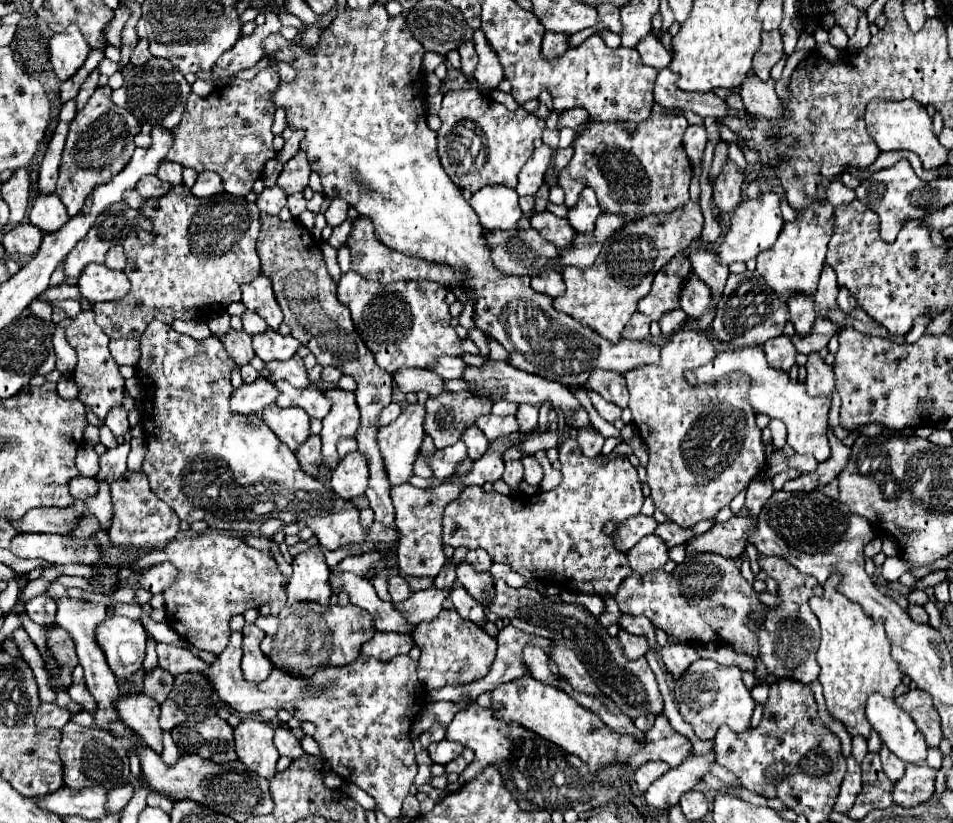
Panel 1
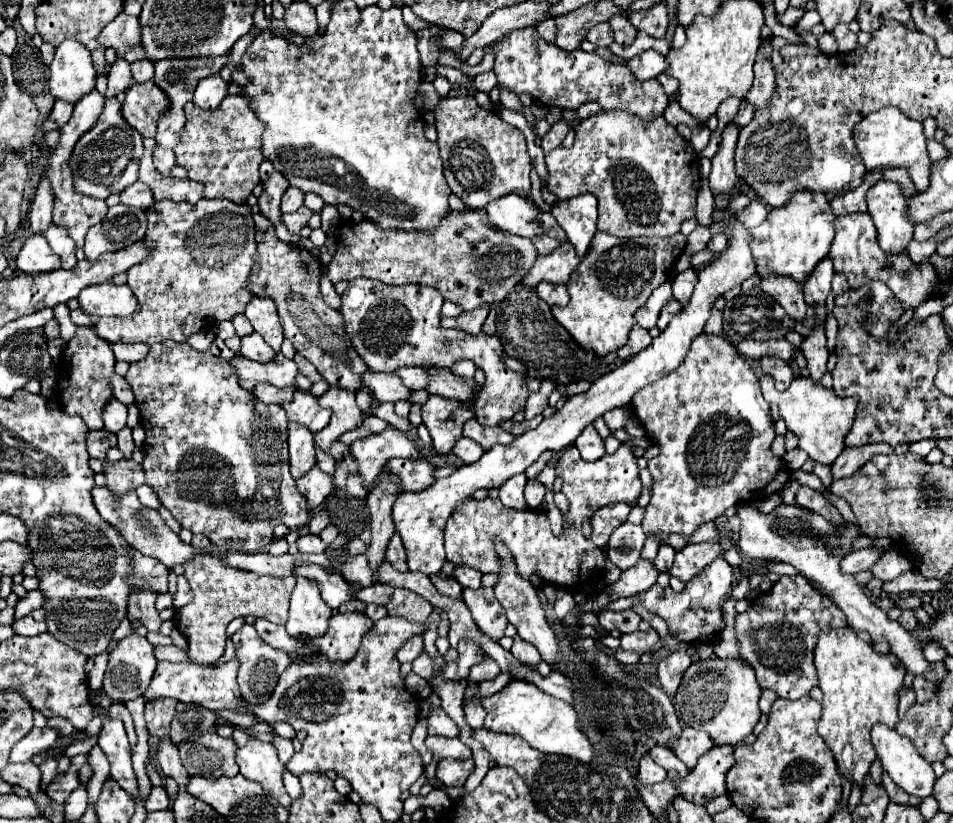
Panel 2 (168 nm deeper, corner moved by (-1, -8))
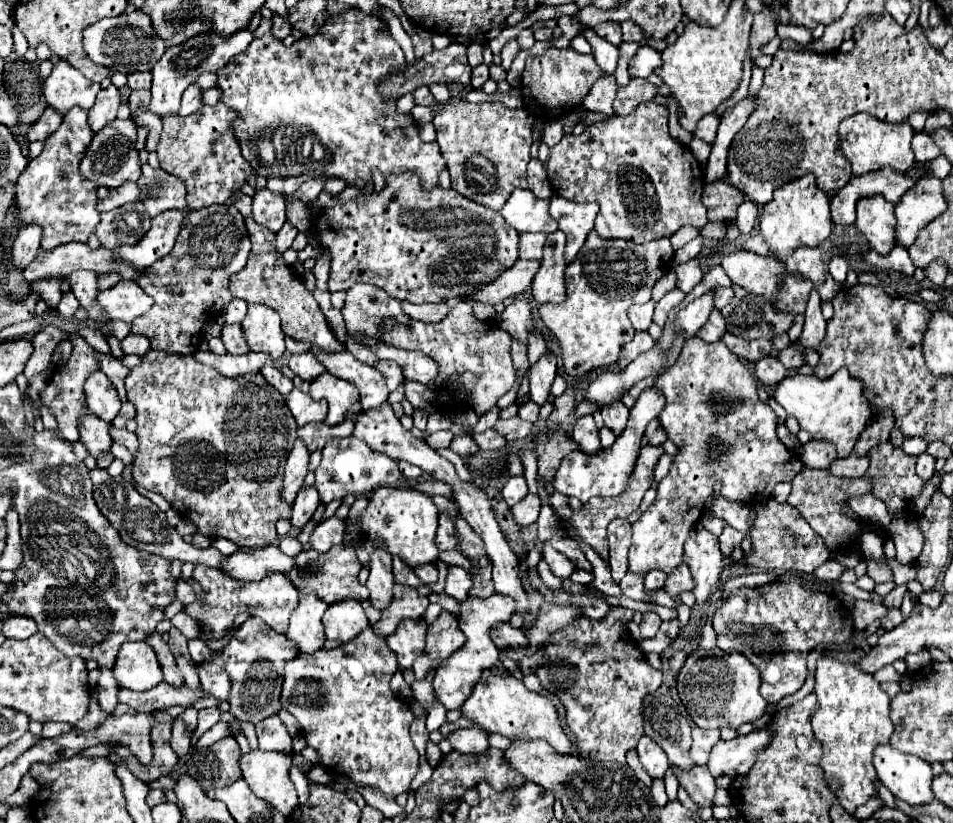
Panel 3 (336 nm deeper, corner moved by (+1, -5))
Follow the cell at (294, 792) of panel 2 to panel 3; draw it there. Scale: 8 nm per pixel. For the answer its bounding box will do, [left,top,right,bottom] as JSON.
[290,768,308,806]

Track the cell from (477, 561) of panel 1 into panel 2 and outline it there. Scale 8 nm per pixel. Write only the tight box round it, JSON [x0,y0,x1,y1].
[454,567,482,589]

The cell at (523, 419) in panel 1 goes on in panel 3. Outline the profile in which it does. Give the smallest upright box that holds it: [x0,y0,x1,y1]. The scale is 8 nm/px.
[530,352,556,406]

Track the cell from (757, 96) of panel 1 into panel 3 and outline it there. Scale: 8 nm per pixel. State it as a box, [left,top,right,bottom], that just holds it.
[750,2,776,56]

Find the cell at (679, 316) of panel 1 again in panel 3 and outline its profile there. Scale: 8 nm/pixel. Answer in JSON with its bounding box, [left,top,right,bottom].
[654,288,684,326]

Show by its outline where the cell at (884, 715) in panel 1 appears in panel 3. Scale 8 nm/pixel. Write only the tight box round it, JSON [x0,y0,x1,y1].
[872,744,934,806]

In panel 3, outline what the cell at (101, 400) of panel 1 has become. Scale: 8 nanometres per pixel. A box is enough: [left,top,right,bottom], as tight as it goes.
[40,336,98,442]

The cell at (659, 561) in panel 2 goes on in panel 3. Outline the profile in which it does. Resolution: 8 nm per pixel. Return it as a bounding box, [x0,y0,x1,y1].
[644,570,666,590]

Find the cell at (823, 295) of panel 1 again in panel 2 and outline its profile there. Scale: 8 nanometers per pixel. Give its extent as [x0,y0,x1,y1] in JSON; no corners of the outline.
[804,257,834,307]

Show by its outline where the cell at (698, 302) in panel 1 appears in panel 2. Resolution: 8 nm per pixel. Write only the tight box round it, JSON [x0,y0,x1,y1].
[672,269,698,307]

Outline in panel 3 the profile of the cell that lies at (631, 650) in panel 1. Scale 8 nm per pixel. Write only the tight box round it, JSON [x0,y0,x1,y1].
[640,612,662,638]

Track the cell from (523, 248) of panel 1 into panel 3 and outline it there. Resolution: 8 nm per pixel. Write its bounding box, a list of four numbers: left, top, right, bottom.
[312,172,518,304]

